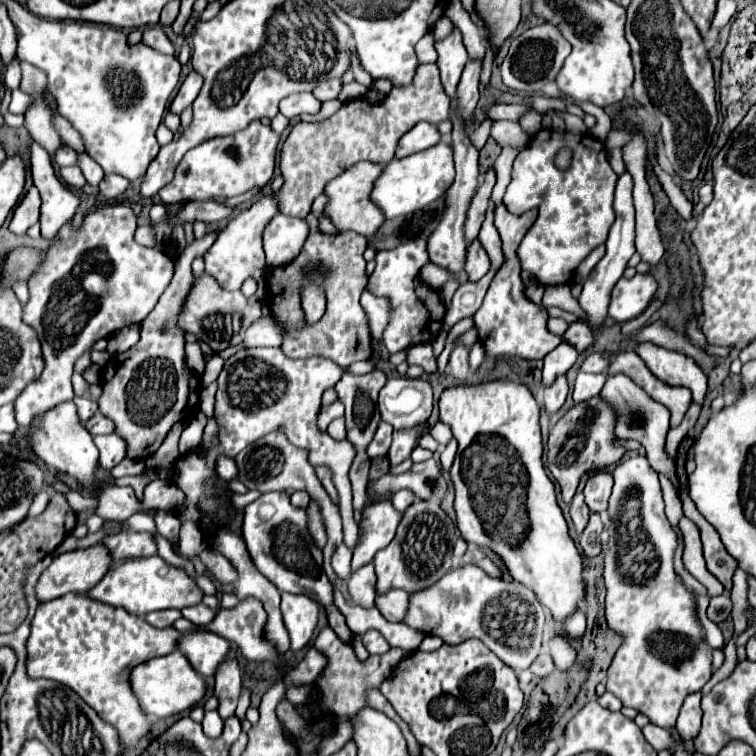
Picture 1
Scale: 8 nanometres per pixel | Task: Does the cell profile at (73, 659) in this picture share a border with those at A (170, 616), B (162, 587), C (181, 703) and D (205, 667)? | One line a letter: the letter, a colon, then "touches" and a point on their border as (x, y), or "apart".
A: touches (155, 626)
B: touches (112, 607)
C: touches (132, 690)
D: touches (177, 636)

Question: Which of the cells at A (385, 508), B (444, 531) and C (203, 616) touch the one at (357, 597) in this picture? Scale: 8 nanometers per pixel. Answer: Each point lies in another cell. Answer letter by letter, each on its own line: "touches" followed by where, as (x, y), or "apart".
A: touches (362, 566)
B: touches (375, 576)
C: apart

